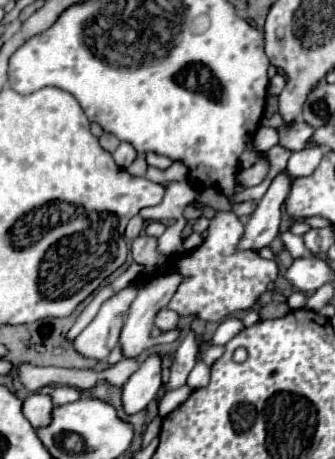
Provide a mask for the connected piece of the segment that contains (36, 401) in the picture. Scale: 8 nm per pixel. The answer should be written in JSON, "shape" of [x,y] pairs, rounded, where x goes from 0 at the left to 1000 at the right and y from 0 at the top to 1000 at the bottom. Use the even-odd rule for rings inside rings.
{"shape":[[[104,854],[69,871],[69,906],[99,928],[134,928],[134,919],[146,919],[146,893],[158,893],[158,876],[122,854]]]}

